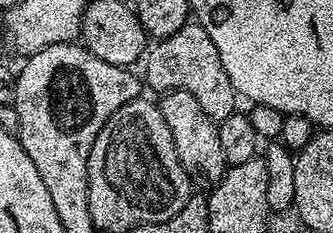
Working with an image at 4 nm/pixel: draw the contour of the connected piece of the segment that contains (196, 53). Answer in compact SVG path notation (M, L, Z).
M189 22L183 24L178 31L170 34L165 40L157 40L147 49L143 57L144 72L142 80L156 91L156 94L186 90L186 94L194 94L194 98L202 105L202 110L210 114L217 122L224 120L230 113L237 111L238 94L226 75L222 66L222 58L218 58L218 49L210 39L210 34L201 24Z

